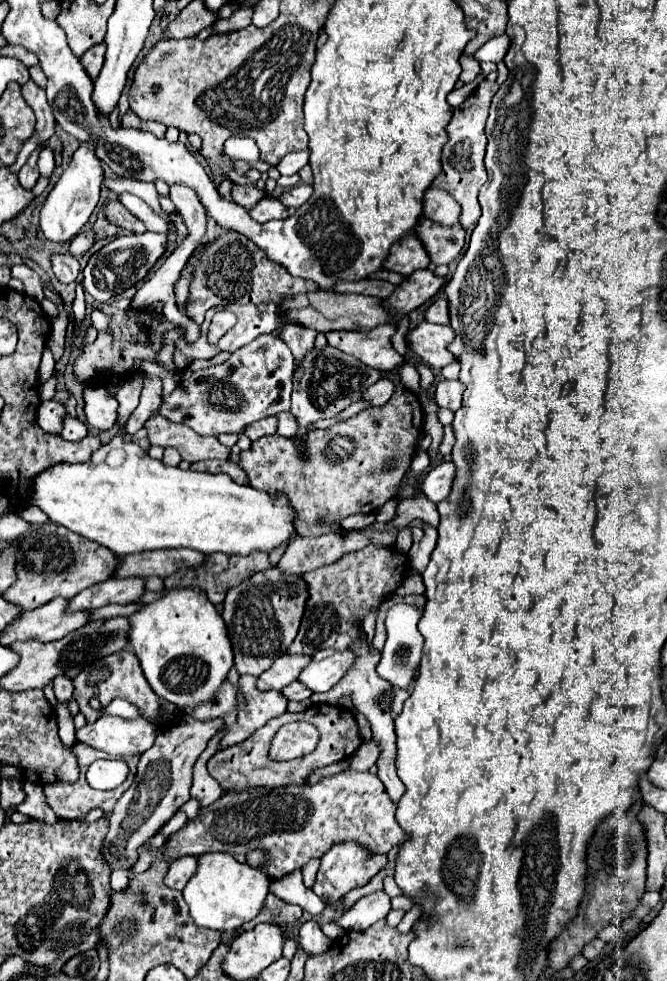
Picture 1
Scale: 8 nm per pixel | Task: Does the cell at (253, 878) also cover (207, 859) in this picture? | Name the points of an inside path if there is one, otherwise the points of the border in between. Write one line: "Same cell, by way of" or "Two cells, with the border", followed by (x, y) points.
Same cell, by way of (241, 884), (210, 873)

